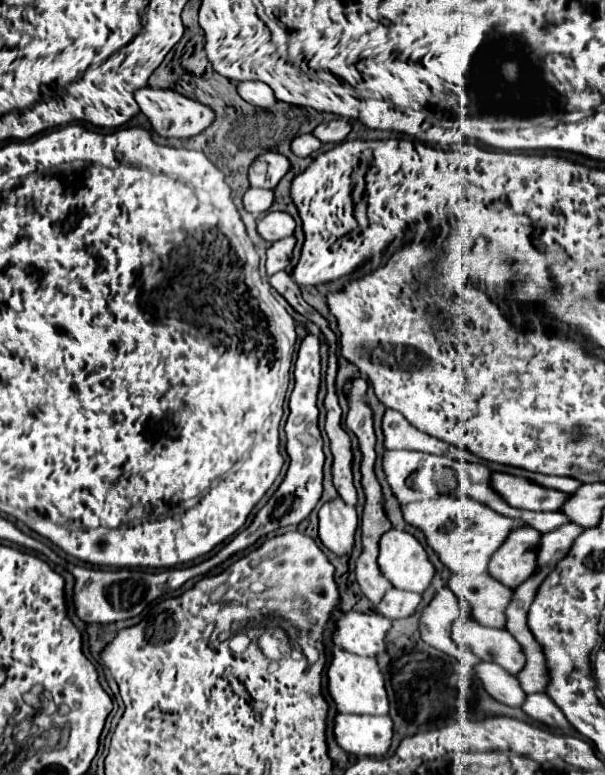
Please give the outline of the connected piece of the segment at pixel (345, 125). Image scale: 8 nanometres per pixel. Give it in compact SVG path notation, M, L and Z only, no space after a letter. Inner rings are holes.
M332 119L330 123L318 125L312 135L316 135L322 143L340 143L350 133L350 123L346 119Z

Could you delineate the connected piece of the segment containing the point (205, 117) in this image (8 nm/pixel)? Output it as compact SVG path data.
M144 87L136 91L136 101L142 109L142 113L150 119L154 131L162 137L192 137L202 133L214 119L214 111L202 103L196 103L192 99L186 99L184 95L176 91L160 91L152 87Z

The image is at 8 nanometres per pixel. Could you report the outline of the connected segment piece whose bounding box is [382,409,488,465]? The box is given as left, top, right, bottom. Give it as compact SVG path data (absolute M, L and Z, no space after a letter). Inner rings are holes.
M386 409L384 411L384 415L382 415L382 433L384 433L384 447L386 449L412 449L412 451L424 451L424 453L432 453L432 455L448 455L448 457L452 457L452 459L456 459L456 461L470 461L470 463L484 463L484 465L488 465L486 461L480 461L476 455L472 455L470 451L460 451L460 449L456 449L456 447L452 447L452 445L448 445L448 443L442 443L442 441L438 441L438 439L434 439L434 437L430 437L430 435L426 435L426 433L422 433L422 431L418 431L416 427L412 427L400 413L396 413L396 411L392 411L392 409Z

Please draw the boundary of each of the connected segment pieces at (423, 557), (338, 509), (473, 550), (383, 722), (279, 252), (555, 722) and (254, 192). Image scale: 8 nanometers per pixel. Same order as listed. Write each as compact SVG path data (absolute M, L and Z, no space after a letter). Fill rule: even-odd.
M390 529L380 539L378 567L396 589L422 593L434 575L426 549L406 531Z
M340 497L324 503L318 511L318 537L336 555L348 555L358 527L356 509Z
M450 495L402 505L402 517L408 525L424 533L428 547L438 555L442 565L460 575L484 573L490 555L504 543L508 533L514 527L524 525L522 521L498 515L496 511L474 499L460 499Z
M344 715L334 717L336 743L354 755L382 757L392 743L392 719L386 715Z
M286 237L280 241L274 241L268 249L268 261L266 261L266 273L274 275L282 269L286 269L290 265L290 257L292 257L292 249L296 245L294 237Z
M530 693L526 695L522 703L522 711L528 713L532 719L548 725L550 729L558 731L570 731L570 723L562 715L562 711L556 707L556 703L546 693Z
M250 187L242 197L244 209L248 213L254 213L254 215L268 211L272 201L274 201L274 195L272 195L270 189L254 189L254 187Z

